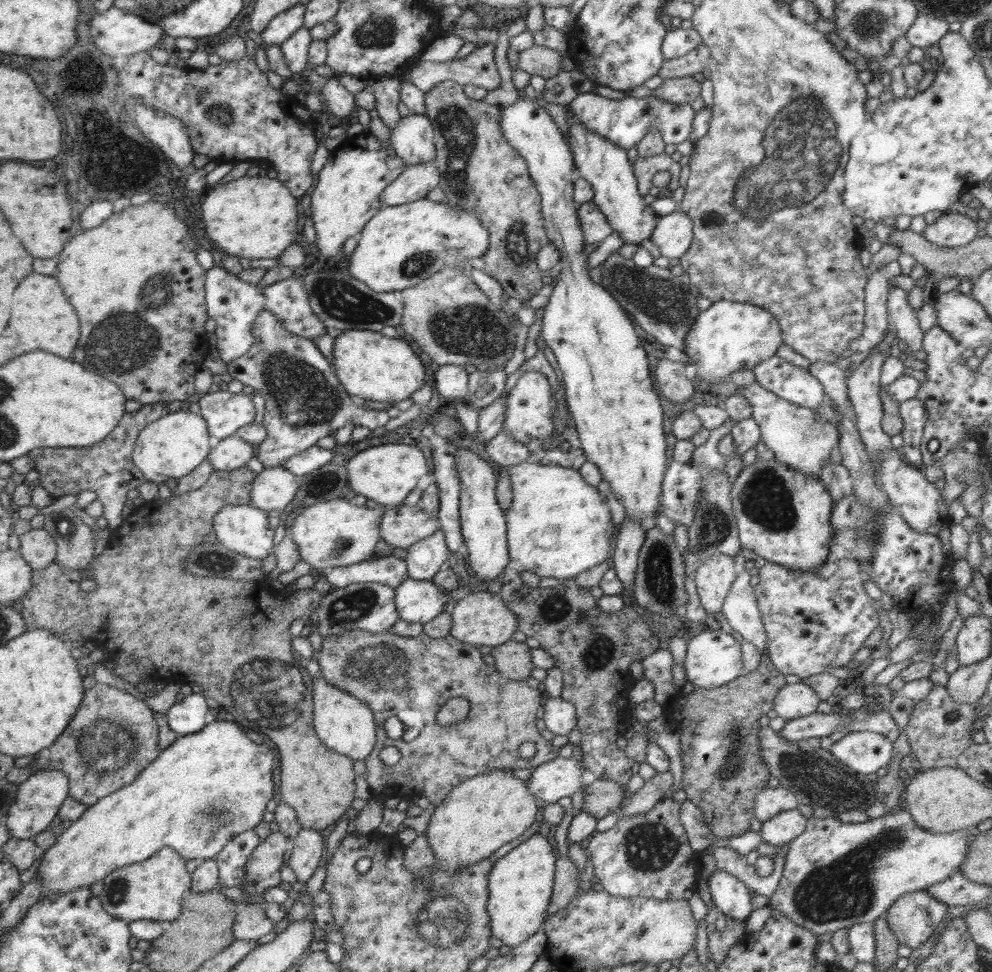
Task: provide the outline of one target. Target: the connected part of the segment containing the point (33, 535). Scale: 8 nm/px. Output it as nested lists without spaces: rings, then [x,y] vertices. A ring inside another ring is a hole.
[[[44,528],[31,529],[21,534],[19,551],[24,560],[37,571],[49,567],[56,558],[56,543]]]

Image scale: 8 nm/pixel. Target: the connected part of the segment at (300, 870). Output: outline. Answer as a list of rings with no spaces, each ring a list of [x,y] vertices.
[[[301,828],[292,840],[294,844],[288,866],[294,871],[297,881],[306,884],[325,854],[322,835],[319,831]]]

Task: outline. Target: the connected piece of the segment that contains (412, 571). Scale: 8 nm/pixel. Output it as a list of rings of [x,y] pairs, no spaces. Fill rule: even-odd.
[[[441,529],[409,546],[405,558],[409,578],[430,581],[449,558],[448,550]]]

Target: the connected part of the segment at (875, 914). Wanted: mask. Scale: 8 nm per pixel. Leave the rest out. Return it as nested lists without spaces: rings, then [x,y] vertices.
[[[897,806],[894,812],[889,812],[878,818],[868,819],[859,823],[847,823],[842,822],[834,817],[811,817],[807,820],[805,831],[799,834],[798,837],[790,841],[788,851],[786,852],[786,861],[783,869],[783,876],[780,879],[778,888],[775,890],[776,894],[768,897],[767,906],[774,912],[780,912],[785,914],[792,922],[795,922],[798,926],[803,926],[813,932],[816,936],[826,934],[826,932],[836,932],[842,928],[848,928],[851,924],[874,922],[880,915],[884,914],[890,906],[896,902],[898,898],[901,898],[904,894],[916,892],[917,890],[925,889],[930,885],[942,882],[945,878],[948,878],[953,872],[960,871],[960,865],[966,858],[969,842],[974,838],[970,836],[970,828],[964,830],[956,830],[954,832],[946,832],[944,834],[932,834],[929,830],[924,830],[913,822],[910,811]]]

